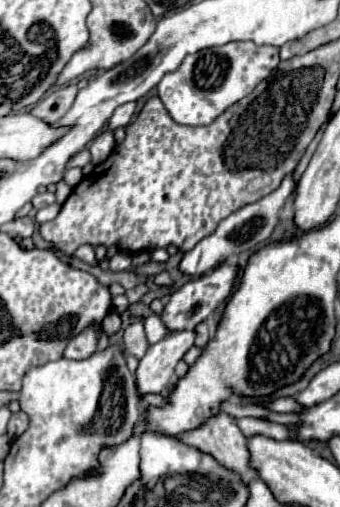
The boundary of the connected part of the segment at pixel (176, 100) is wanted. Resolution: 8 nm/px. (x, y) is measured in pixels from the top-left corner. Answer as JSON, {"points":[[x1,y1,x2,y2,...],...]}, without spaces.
{"points":[[230,42,200,50,184,58,176,72,170,72,158,84,158,98,178,124,208,126,226,108,248,96,262,80,278,66,280,56,276,46,256,46,252,42]]}

